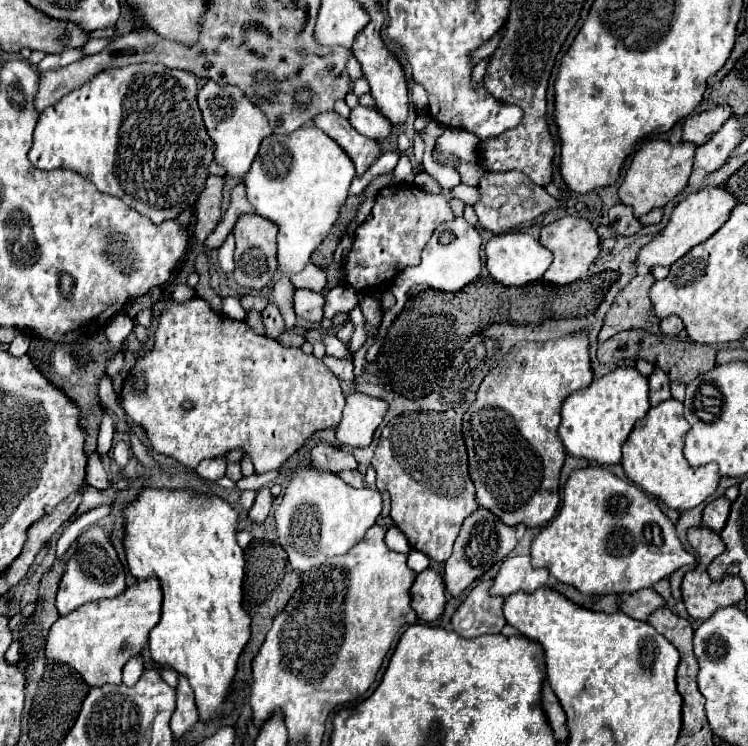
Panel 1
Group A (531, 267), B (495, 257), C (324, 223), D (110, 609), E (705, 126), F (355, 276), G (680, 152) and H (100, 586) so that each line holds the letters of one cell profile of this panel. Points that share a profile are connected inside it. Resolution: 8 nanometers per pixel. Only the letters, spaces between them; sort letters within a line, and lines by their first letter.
A B
C
D
E
F
G
H

